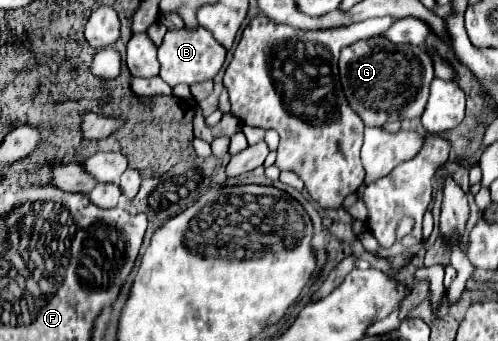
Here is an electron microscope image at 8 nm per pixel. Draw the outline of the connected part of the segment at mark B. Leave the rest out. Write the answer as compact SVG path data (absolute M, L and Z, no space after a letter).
M198 28L194 32L188 30L168 30L164 36L164 42L158 46L158 60L160 60L160 76L170 84L176 86L180 82L184 84L196 84L204 80L212 80L218 70L222 68L226 58L226 48L216 42L216 38L204 30Z

